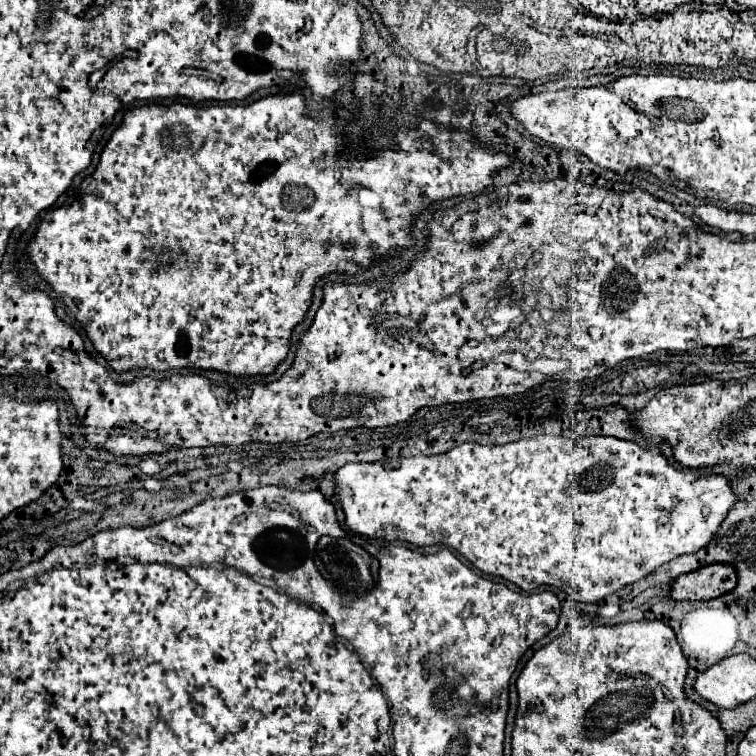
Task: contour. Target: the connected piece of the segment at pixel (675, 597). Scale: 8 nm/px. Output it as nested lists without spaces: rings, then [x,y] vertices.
[[[705,565],[697,571],[679,575],[669,589],[669,601],[709,601],[725,595],[737,583],[737,573],[729,565]]]

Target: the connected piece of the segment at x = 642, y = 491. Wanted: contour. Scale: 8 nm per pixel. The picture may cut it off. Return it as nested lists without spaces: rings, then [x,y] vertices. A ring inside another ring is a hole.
[[[537,435],[531,439],[521,439],[507,445],[477,445],[477,443],[463,443],[449,453],[443,455],[417,455],[417,457],[399,457],[397,460],[377,461],[377,463],[347,463],[335,473],[335,491],[341,499],[347,527],[365,535],[370,539],[383,539],[386,543],[394,541],[406,541],[417,547],[429,547],[443,543],[445,547],[453,547],[457,553],[461,553],[465,559],[469,559],[479,571],[495,577],[503,577],[523,591],[531,591],[539,585],[553,585],[557,589],[563,589],[569,597],[581,603],[597,603],[605,595],[611,595],[619,591],[621,587],[635,583],[643,577],[647,577],[651,571],[661,567],[663,563],[685,555],[685,553],[697,553],[697,549],[705,547],[717,533],[721,521],[727,517],[727,511],[737,501],[735,493],[731,491],[727,479],[723,475],[697,475],[697,473],[685,473],[677,471],[675,467],[669,467],[667,459],[661,455],[661,451],[643,449],[633,441],[621,441],[615,437],[579,437],[579,439],[567,439],[567,437],[549,437],[549,435]],[[392,462],[398,462],[399,467],[392,467]]]

